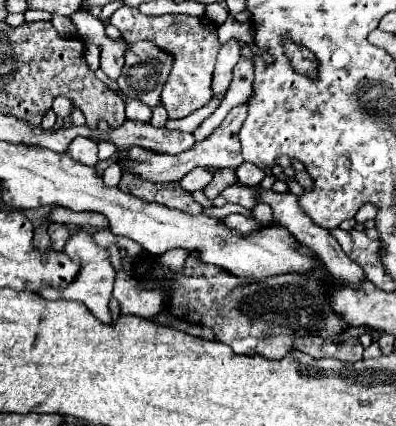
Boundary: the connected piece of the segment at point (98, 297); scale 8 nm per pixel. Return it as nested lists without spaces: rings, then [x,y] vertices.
[[[79,231],[77,235],[71,237],[71,241],[65,245],[63,249],[67,253],[67,257],[71,257],[73,261],[79,263],[79,273],[77,277],[67,285],[67,287],[53,287],[53,285],[45,285],[37,291],[39,297],[47,299],[47,301],[55,301],[55,299],[73,299],[79,301],[83,305],[87,305],[87,309],[103,323],[111,321],[111,311],[109,311],[109,299],[111,299],[111,291],[113,291],[113,281],[115,281],[115,271],[109,263],[109,251],[99,247],[89,233]]]

